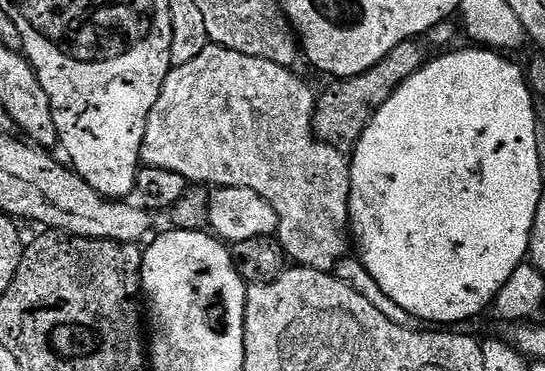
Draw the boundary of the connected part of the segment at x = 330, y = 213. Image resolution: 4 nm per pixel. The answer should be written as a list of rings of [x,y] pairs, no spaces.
[[[209,43],[194,59],[190,59],[185,65],[177,65],[168,72],[166,83],[158,95],[158,103],[150,111],[146,119],[146,135],[142,139],[141,162],[149,169],[165,169],[171,173],[182,175],[189,183],[195,183],[200,187],[242,187],[246,191],[254,191],[254,195],[262,195],[270,207],[276,212],[276,233],[280,246],[289,258],[297,266],[305,269],[335,270],[336,266],[344,260],[346,250],[350,245],[350,226],[348,224],[348,196],[350,195],[350,183],[352,171],[350,161],[345,154],[338,152],[334,147],[322,143],[316,139],[316,133],[312,129],[312,120],[316,110],[317,90],[312,90],[298,74],[292,73],[289,66],[270,63],[266,59],[254,59],[254,55],[242,55],[238,51],[230,51],[221,45]]]

